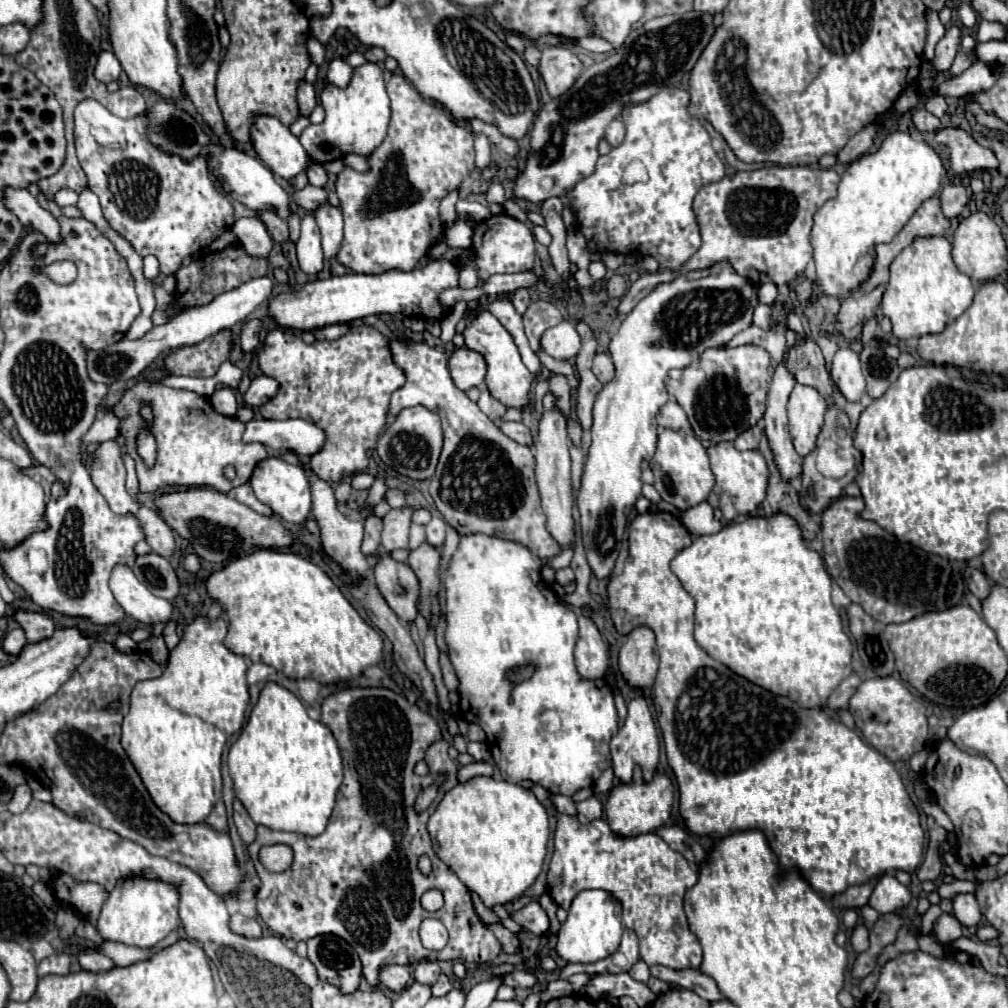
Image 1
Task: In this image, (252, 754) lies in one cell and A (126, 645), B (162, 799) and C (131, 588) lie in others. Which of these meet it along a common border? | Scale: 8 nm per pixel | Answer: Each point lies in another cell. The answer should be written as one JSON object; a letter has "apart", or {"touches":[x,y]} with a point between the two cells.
{"A":"apart","B":{"touches":[242,726]},"C":"apart"}

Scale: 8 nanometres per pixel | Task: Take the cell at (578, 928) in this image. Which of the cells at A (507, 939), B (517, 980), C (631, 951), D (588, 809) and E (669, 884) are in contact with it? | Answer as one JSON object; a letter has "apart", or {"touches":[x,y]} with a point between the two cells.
{"A":"apart","B":"apart","C":{"touches":[619,941]},"D":"apart","E":{"touches":[603,890]}}

